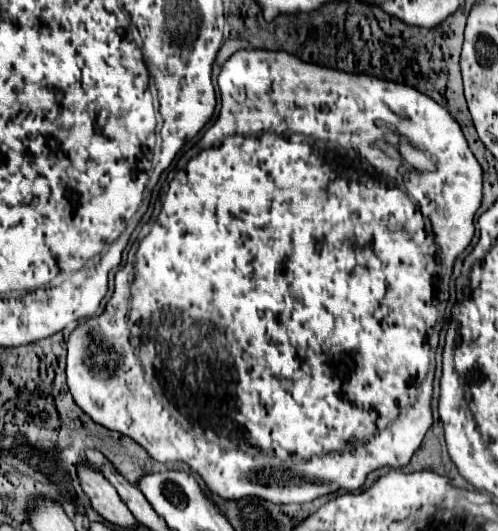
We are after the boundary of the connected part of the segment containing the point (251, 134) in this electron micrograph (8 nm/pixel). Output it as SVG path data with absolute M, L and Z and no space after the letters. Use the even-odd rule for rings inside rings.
M256 48L256 50L240 50L240 52L236 52L236 54L222 66L222 72L220 72L220 76L218 76L218 86L220 86L220 96L222 96L220 116L218 116L216 122L206 130L206 134L200 138L200 142L196 143L186 152L185 156L181 156L177 161L177 170L184 169L184 180L178 182L178 184L170 184L170 186L168 186L168 192L166 192L166 196L164 196L164 200L159 199L155 202L151 220L142 227L143 233L141 233L141 238L144 238L142 238L142 240L138 238L137 240L137 242L140 241L138 250L129 251L125 266L120 268L120 270L116 272L116 276L114 276L114 294L112 294L112 298L108 300L104 312L102 312L100 316L96 316L96 318L86 320L84 324L80 324L80 326L70 334L70 338L68 338L68 364L66 364L68 388L70 388L70 392L72 392L74 400L76 400L76 404L78 404L94 422L106 426L108 430L116 430L116 432L122 432L122 434L130 436L132 440L136 440L136 442L138 442L154 460L158 460L158 462L180 462L180 464L186 464L192 472L196 472L196 474L202 476L202 480L206 482L206 486L208 486L208 490L210 490L212 494L216 494L216 496L220 496L220 498L224 498L224 500L238 500L238 498L246 498L246 496L256 496L256 498L262 498L262 500L268 500L268 502L274 502L274 504L292 504L292 502L294 502L294 504L304 504L304 502L310 502L310 500L314 500L314 498L318 498L318 496L324 496L324 494L330 494L330 492L336 492L336 490L358 490L358 488L364 484L366 476L368 476L370 472L374 472L376 468L382 468L382 466L402 468L402 466L406 466L406 464L410 462L412 454L418 450L418 446L420 446L424 434L430 430L430 426L432 426L432 422L434 422L434 420L432 420L432 412L430 412L430 402L432 402L435 361L432 361L432 352L430 352L430 344L428 344L428 330L434 328L434 326L438 324L438 308L436 308L436 304L434 304L434 286L432 286L432 280L434 280L434 276L436 276L436 272L438 272L436 257L440 259L441 269L439 273L442 274L438 275L438 278L441 279L441 281L449 281L456 258L466 249L470 244L470 240L472 240L472 236L474 236L474 214L476 214L476 210L478 210L480 204L482 204L482 166L478 164L478 160L474 158L472 150L468 148L468 142L466 142L466 138L464 138L464 134L462 134L462 128L460 128L460 124L452 118L452 114L448 114L448 110L444 110L440 104L436 104L430 96L426 96L426 94L418 92L414 86L408 86L408 84L402 84L402 82L392 82L392 80L368 76L368 74L362 74L362 72L332 70L332 68L326 68L326 66L320 66L320 64L304 62L304 60L300 60L300 58L296 58L296 56L288 54L288 52L272 52L272 50L258 50L258 48ZM376 102L384 104L384 106L394 114L394 120L378 120L378 104L376 104ZM408 120L424 120L424 136L418 136L418 134L410 134L410 136L404 134L404 136L406 136L408 140L412 138L412 142L416 142L416 148L424 148L422 152L428 152L430 158L432 158L432 162L436 164L436 170L434 170L434 172L420 172L420 174L414 174L414 172L412 172L410 178L404 180L404 188L406 188L406 192L410 194L410 198L408 198L408 194L406 194L404 190L394 188L394 186L388 186L388 184L384 182L384 178L374 170L374 168L378 168L380 172L384 172L384 174L394 174L394 178L398 178L398 170L396 170L394 164L390 164L390 156L386 156L382 150L378 150L378 148L372 146L372 142L374 142L376 138L382 138L382 132L386 132L386 130L396 130L396 132L402 134L400 122L404 124L404 122L408 122ZM340 144L342 144L344 148L356 150L360 156L368 158L368 162L372 162L374 168L372 168L364 158L360 158L358 154L354 154L354 152L350 152L350 150L344 150ZM130 284L132 284L132 300L130 300L130 312L128 312L128 286L130 286ZM128 332L130 332L132 348L136 350L136 354L134 354L134 352L128 352ZM144 350L150 350L150 352L152 352L152 358L150 358L148 366L146 366L146 362L144 362ZM144 374L146 374L150 380L156 380L154 390L156 390L158 394L180 396L178 404L174 406L174 404L170 404L170 402L162 402L158 396L148 396L148 384L150 384L150 382L144 378ZM260 478L292 478L292 482L260 482Z

